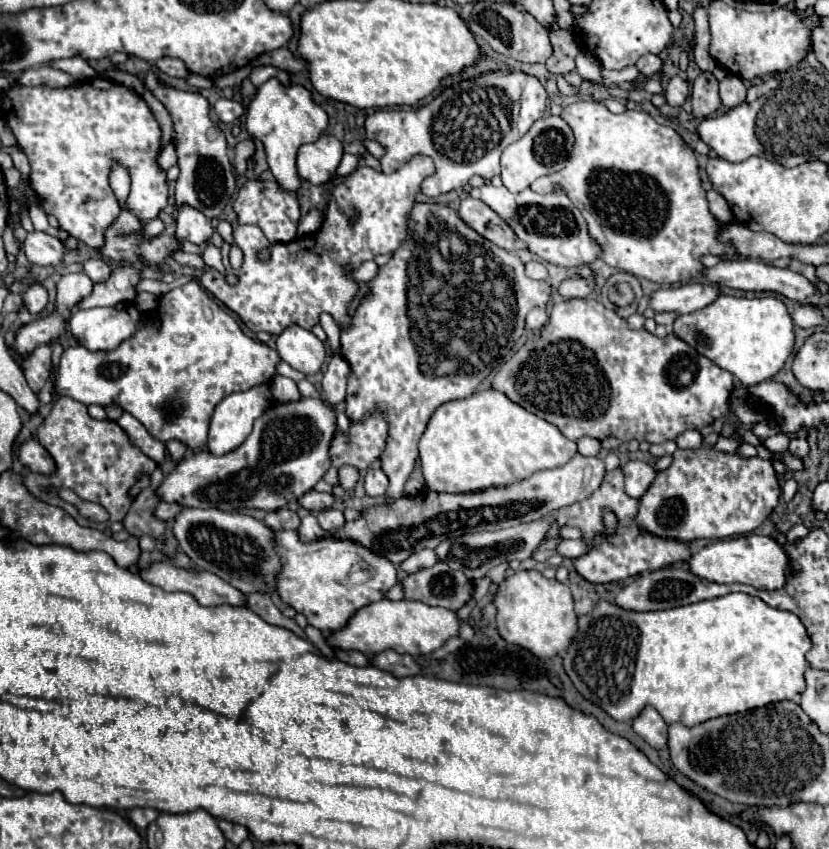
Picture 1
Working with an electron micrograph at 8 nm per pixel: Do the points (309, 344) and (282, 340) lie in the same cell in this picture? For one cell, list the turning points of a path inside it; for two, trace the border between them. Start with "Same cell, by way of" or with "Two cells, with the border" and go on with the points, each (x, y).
Same cell, by way of (308, 341)

